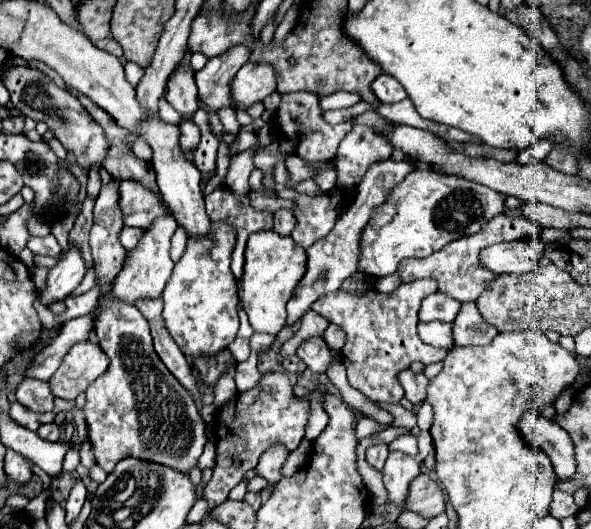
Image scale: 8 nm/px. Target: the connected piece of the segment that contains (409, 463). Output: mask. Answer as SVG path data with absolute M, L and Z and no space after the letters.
M391 452L383 466L383 484L387 488L387 502L405 508L409 484L421 474L421 458L403 452Z

